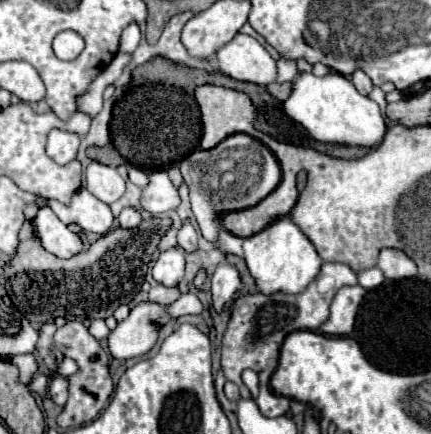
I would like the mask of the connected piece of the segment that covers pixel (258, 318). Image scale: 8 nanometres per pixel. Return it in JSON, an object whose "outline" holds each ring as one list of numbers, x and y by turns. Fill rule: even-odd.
{"outline":[[323,263,317,279,299,295,251,293,251,295,241,295,233,303,231,319,229,319,227,331,223,335,223,345,221,345,221,369,229,381,239,385,243,399,255,399,263,415,279,417,289,411,289,399,283,395,277,395,269,383,271,375,275,373,279,365,279,349,283,339,289,333,293,333,293,329,317,331,317,327,329,317,331,299,345,285,357,285,357,273,349,265,343,265,343,263],[243,369,253,369,259,373,261,389,257,397,253,397,251,391,243,385,241,381]]}

